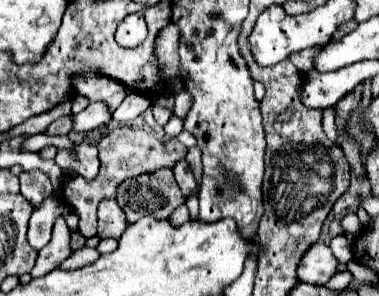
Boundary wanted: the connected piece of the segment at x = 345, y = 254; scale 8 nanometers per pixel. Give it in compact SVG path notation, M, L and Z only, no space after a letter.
M345 235L333 237L331 243L329 243L329 247L331 247L331 251L333 251L333 257L337 257L339 263L347 263L347 261L351 261L353 253L351 253L351 245L349 245L349 241L347 241Z

